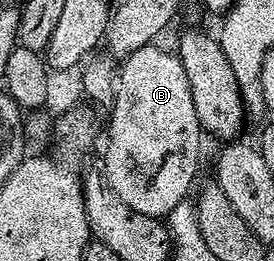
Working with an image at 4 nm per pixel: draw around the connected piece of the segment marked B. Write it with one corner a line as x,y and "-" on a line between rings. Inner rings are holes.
154,43
139,47
120,62
119,84
111,98
113,110
109,113
103,172
115,195
131,211
165,219
194,188
203,130
195,115
183,63
176,52
168,53
159,46

